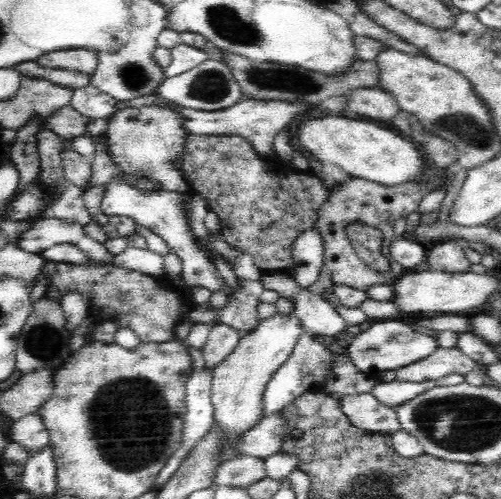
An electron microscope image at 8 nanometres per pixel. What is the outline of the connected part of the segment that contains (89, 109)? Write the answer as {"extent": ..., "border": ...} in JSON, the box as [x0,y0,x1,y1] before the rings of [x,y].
{"extent":[70,84,117,118],"border":[[[89,84],[74,89],[70,105],[79,113],[92,118],[108,118],[116,112],[117,99]]]}

